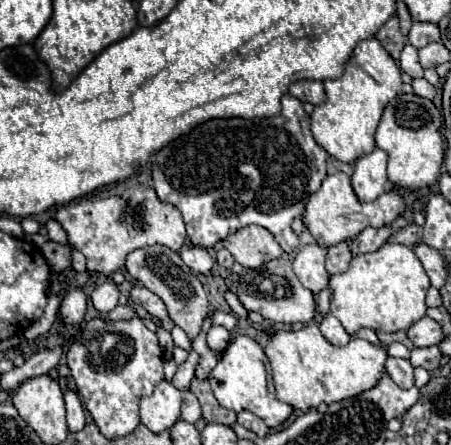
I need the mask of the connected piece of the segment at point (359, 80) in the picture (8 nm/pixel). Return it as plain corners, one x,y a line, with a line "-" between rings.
377,38
361,40
353,48
353,56
345,64
345,72
339,78
325,80
327,100
315,106
311,114
311,130
317,144
341,162
353,164
361,154
369,154
375,148
375,130
381,120
383,108
401,92
401,70
391,54
381,46

